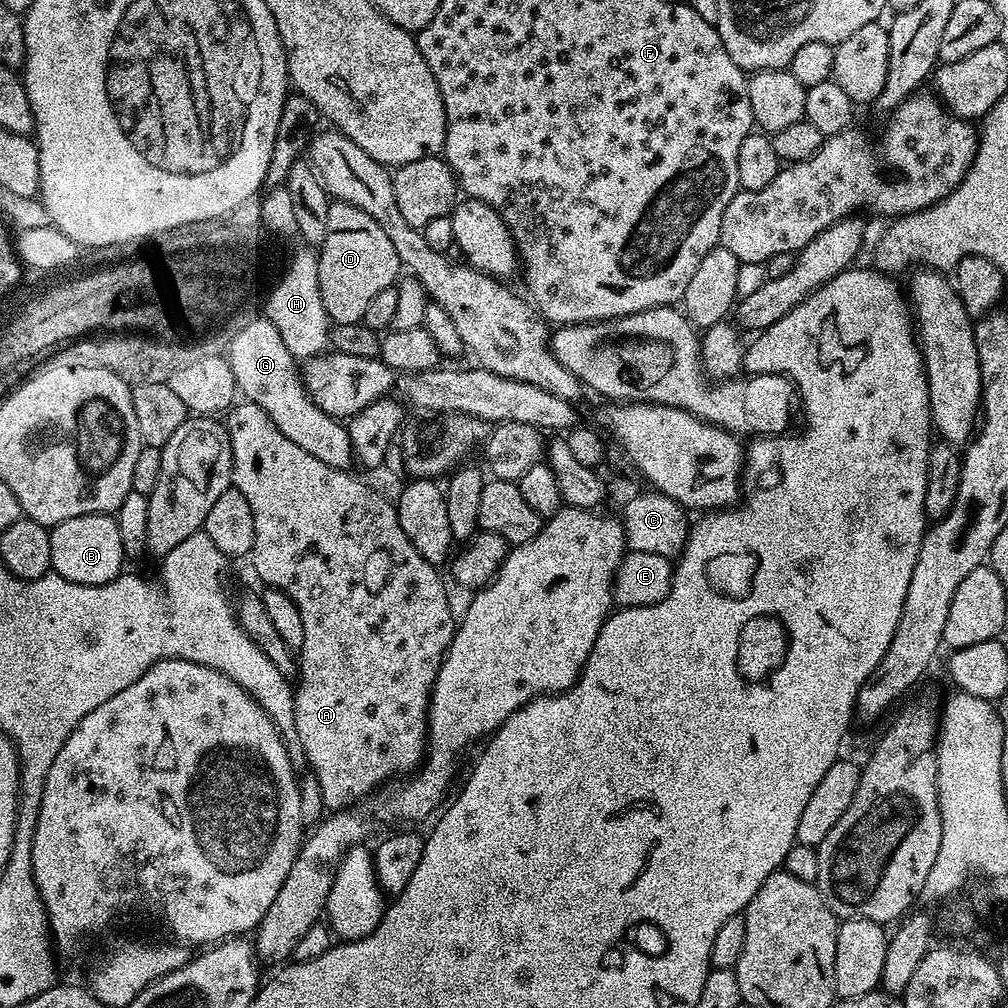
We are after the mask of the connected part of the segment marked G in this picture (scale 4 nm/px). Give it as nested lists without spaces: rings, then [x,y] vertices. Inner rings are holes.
[[[252,318],[248,324],[233,331],[231,336],[232,341],[229,344],[227,341],[226,344],[226,358],[230,362],[230,370],[234,370],[239,395],[247,403],[261,408],[270,418],[270,422],[274,422],[274,426],[278,426],[278,430],[282,430],[282,434],[290,438],[290,442],[294,442],[294,446],[302,446],[306,454],[314,454],[314,458],[318,458],[318,462],[326,462],[326,466],[347,469],[348,463],[352,464],[354,460],[348,429],[337,417],[326,414],[308,397],[297,369],[296,372],[293,369],[296,365],[294,357],[279,336],[275,324],[267,318]]]

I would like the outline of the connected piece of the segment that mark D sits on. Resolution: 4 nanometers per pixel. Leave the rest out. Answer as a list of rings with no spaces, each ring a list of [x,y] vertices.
[[[332,202],[329,203],[326,214],[326,238],[318,245],[317,270],[322,306],[329,321],[333,325],[358,324],[363,321],[366,306],[370,306],[370,298],[376,297],[381,290],[393,287],[397,283],[402,265],[394,246],[390,243],[390,238],[386,238],[386,230],[382,230],[382,226],[378,226],[378,222],[370,218],[370,214],[349,204]]]

